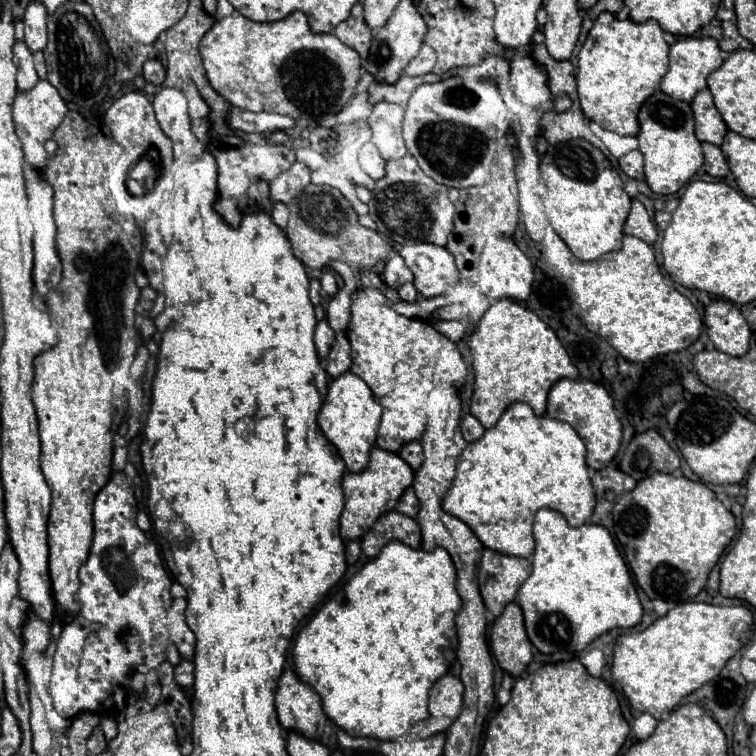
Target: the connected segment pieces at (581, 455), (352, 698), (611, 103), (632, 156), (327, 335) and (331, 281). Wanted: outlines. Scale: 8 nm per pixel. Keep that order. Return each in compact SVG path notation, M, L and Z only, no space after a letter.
M516 402L502 414L494 428L466 446L458 460L456 480L444 496L442 508L466 522L484 546L502 554L530 558L534 554L532 522L536 510L548 506L550 510L562 512L570 526L590 520L594 510L594 488L588 472L584 442L570 424L548 416L536 416L528 404Z
M398 540L388 542L380 556L356 572L342 592L330 598L300 630L292 648L296 674L322 696L326 716L350 736L396 740L410 732L412 724L430 716L428 690L448 668L448 644L456 638L454 616L460 606L456 568L444 548L426 552Z
M602 12L586 42L578 52L578 102L582 114L606 130L622 136L636 136L638 108L654 92L668 70L668 44L656 20L618 20L612 12Z
M632 150L628 154L624 154L622 158L618 158L620 168L626 176L640 180L642 178L642 168L644 168L644 156L640 150Z
M320 320L316 326L316 332L314 332L314 344L316 344L316 352L318 352L320 360L326 358L332 340L334 340L334 330L328 326L326 320Z
M324 272L324 274L322 274L322 278L320 278L320 282L322 282L322 294L332 296L332 294L336 294L336 292L338 292L334 272Z

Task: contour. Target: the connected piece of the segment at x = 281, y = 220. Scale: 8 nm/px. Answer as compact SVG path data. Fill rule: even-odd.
M276 202L272 206L272 220L274 224L278 224L280 228L284 228L288 224L288 206L282 204L282 202Z

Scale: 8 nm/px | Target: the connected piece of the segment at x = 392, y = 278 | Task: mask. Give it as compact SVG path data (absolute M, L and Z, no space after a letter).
M392 252L390 258L386 260L382 278L384 278L384 282L386 282L388 286L398 288L402 282L410 282L410 280L412 280L412 272L406 268L406 264L404 264L402 258L400 258L400 254L398 254L398 252Z

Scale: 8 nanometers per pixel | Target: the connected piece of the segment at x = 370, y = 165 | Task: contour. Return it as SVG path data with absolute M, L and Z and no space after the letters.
M368 146L368 154L366 154L364 160L362 160L364 172L366 172L372 180L380 180L380 178L386 174L384 166L386 166L386 162L380 158L378 150L376 150L374 146Z

